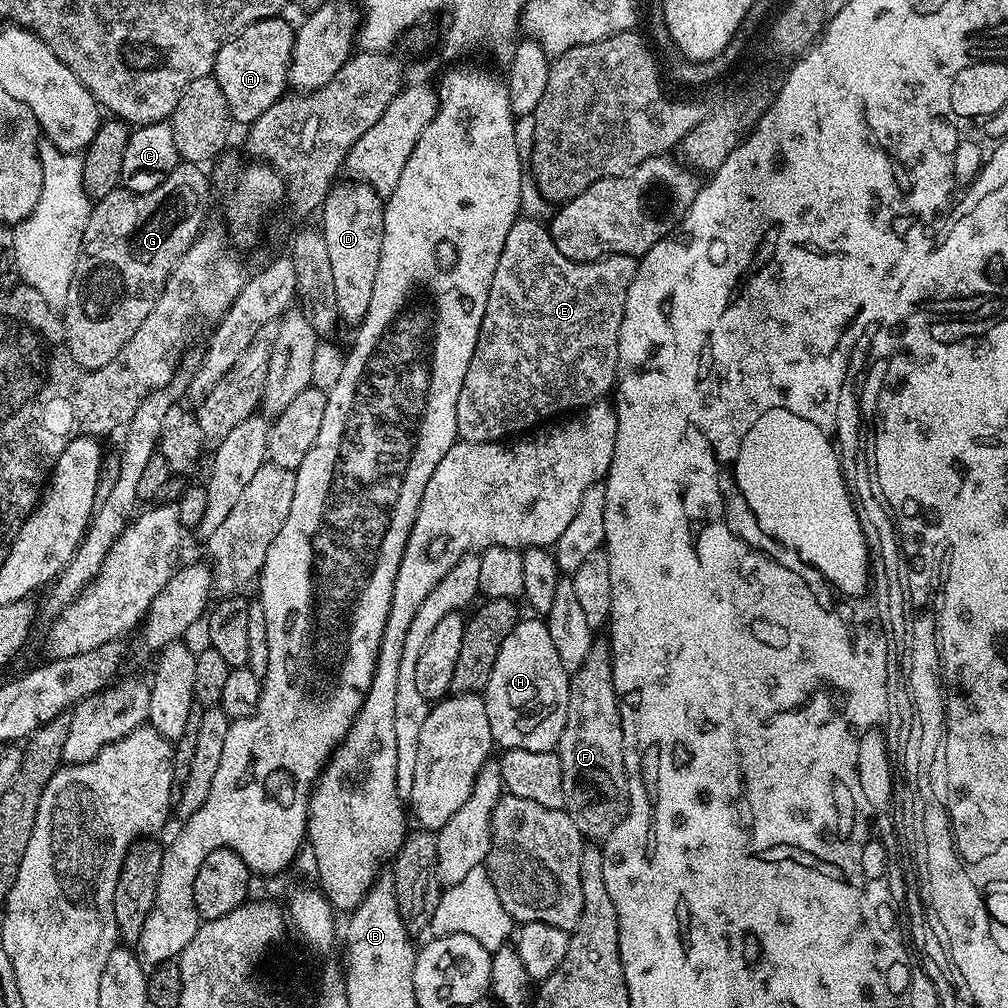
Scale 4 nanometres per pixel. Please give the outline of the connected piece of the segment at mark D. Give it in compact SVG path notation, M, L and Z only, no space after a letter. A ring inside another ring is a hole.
M363 182L337 183L322 205L322 233L330 258L331 277L337 298L337 314L344 324L359 326L370 306L370 290L374 290L374 274L378 274L378 258L382 250L382 198Z

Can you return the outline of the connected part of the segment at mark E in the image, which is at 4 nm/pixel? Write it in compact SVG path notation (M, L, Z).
M520 218L514 226L510 226L510 234L506 234L506 246L502 246L502 254L498 258L498 270L494 270L494 282L490 282L490 294L486 298L486 314L482 314L482 330L478 330L478 346L474 346L470 366L462 382L462 394L458 394L456 434L463 443L494 444L505 438L527 433L541 422L555 417L552 416L555 412L568 414L573 410L583 410L596 400L605 399L613 391L616 383L618 338L626 310L626 294L630 290L630 282L634 282L637 257L606 254L600 260L587 260L586 262L571 260L560 253L558 246L554 246L551 231L545 225L543 228L540 224L542 224L541 221L536 218Z

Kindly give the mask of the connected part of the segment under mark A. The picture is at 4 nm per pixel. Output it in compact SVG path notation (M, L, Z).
M272 16L268 20L259 20L246 26L239 34L232 36L220 47L216 55L214 75L218 86L222 86L222 94L226 94L226 106L233 121L238 125L253 124L274 102L278 102L285 95L288 83L288 67L291 64L291 54L294 50L295 31L293 25L288 25L284 18Z

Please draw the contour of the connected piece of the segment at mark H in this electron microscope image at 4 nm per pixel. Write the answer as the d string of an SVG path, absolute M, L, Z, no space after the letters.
M540 618L517 620L514 630L506 634L498 658L494 658L494 670L490 682L484 687L483 698L486 706L486 718L490 718L492 739L501 749L542 750L551 752L559 745L562 730L566 726L568 713L568 681L570 674L565 671L558 654L554 651L554 642L550 639L547 623Z

